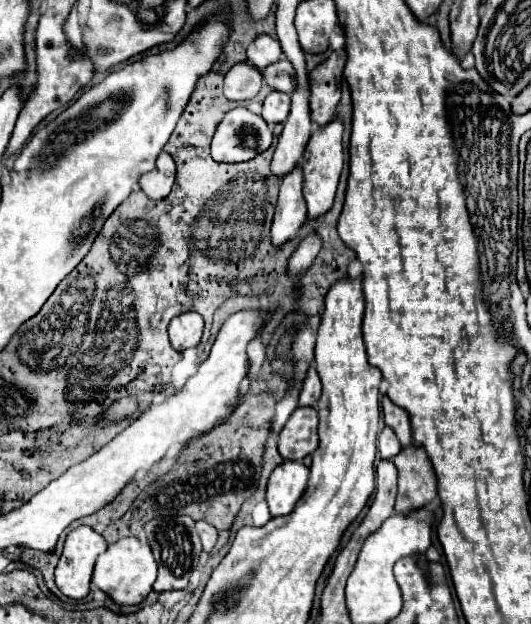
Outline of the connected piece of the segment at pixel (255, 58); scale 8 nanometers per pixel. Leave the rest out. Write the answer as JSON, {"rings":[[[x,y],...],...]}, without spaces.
{"rings":[[[259,35],[249,47],[247,47],[247,61],[255,65],[257,69],[265,69],[267,65],[279,61],[281,57],[281,45],[271,35]]]}

